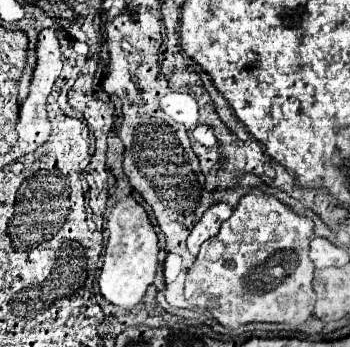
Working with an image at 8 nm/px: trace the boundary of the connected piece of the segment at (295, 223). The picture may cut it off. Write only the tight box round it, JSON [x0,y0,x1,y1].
[186,189,314,329]

